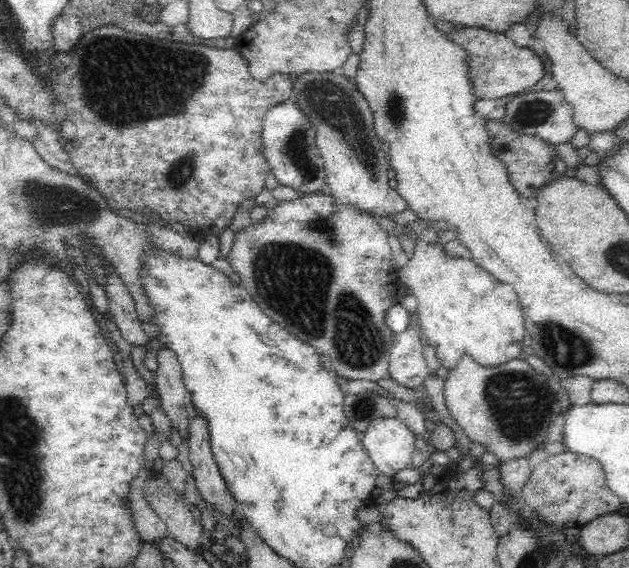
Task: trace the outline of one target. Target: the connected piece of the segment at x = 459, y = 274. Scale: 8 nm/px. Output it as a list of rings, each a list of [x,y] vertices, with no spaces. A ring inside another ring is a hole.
[[[417,240],[415,245],[414,256],[404,267],[397,269],[397,276],[399,282],[406,285],[418,299],[416,311],[420,333],[428,338],[429,346],[434,348],[438,363],[451,371],[466,356],[483,368],[496,368],[518,360],[523,353],[522,343],[527,330],[524,330],[525,319],[516,292],[508,284],[495,280],[470,258],[448,258],[442,246],[426,244],[422,240]]]

